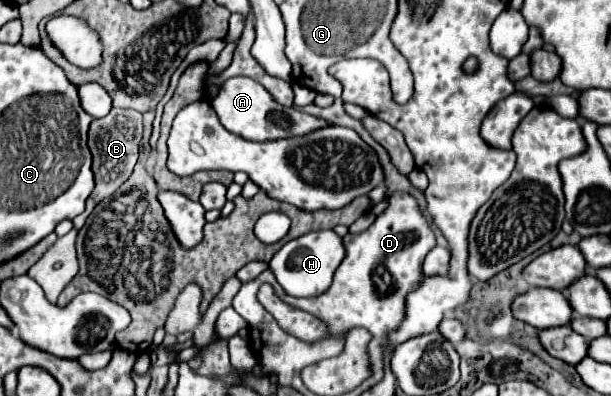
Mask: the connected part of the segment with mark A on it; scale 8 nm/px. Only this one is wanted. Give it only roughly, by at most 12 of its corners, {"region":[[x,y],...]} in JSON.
{"region":[[225,80],[211,102],[245,140],[305,136],[331,122],[277,104],[255,80]]}

